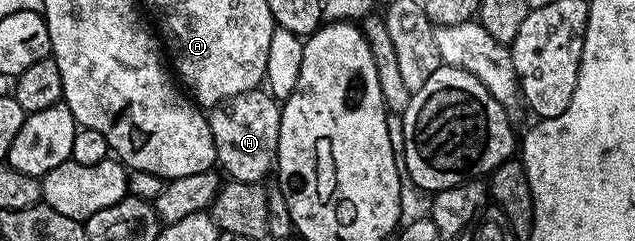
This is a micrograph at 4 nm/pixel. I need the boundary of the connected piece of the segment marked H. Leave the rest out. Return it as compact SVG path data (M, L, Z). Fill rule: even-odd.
M256 90L253 92L242 92L233 97L232 100L228 100L218 106L212 107L209 112L209 130L213 134L215 139L215 158L218 167L224 168L228 173L226 174L230 179L240 180L246 184L258 184L260 182L266 181L266 176L272 175L273 169L277 164L277 157L279 155L279 135L281 134L281 104L280 101L276 100L274 96L270 94L267 90Z

